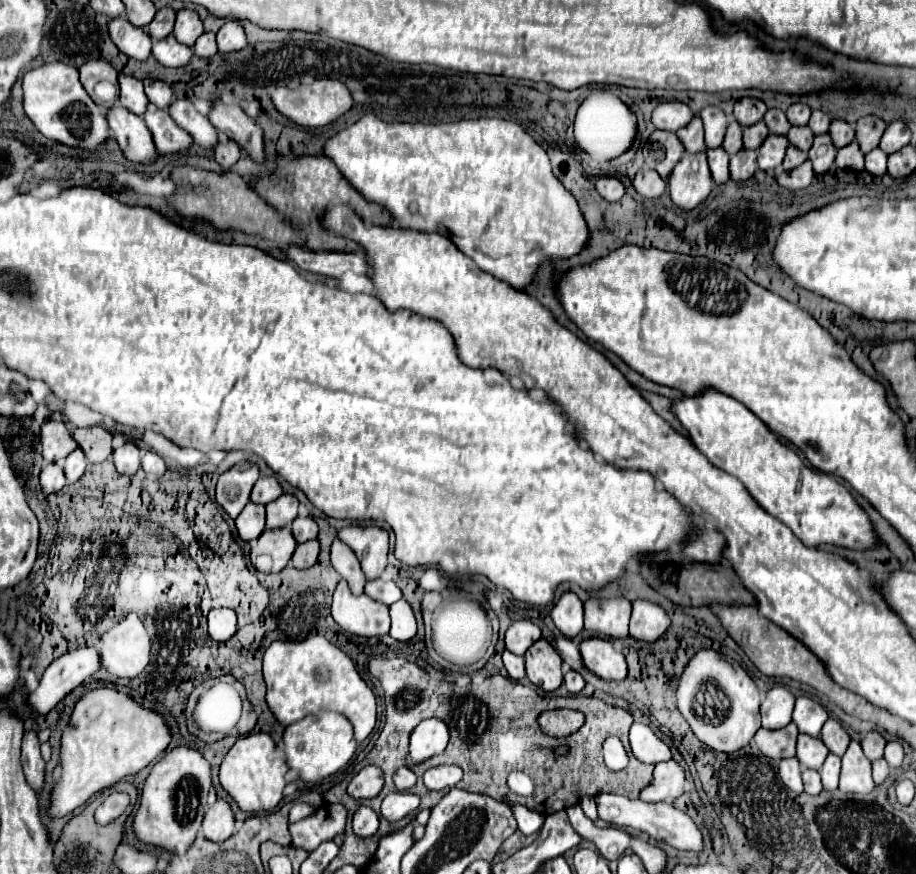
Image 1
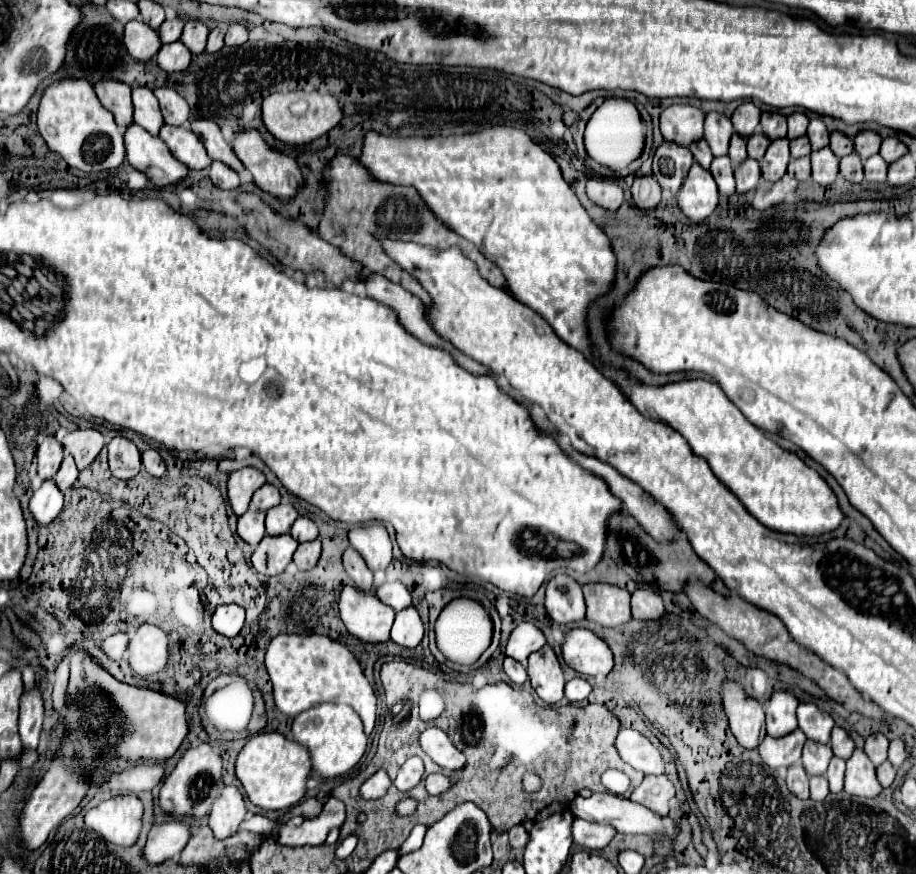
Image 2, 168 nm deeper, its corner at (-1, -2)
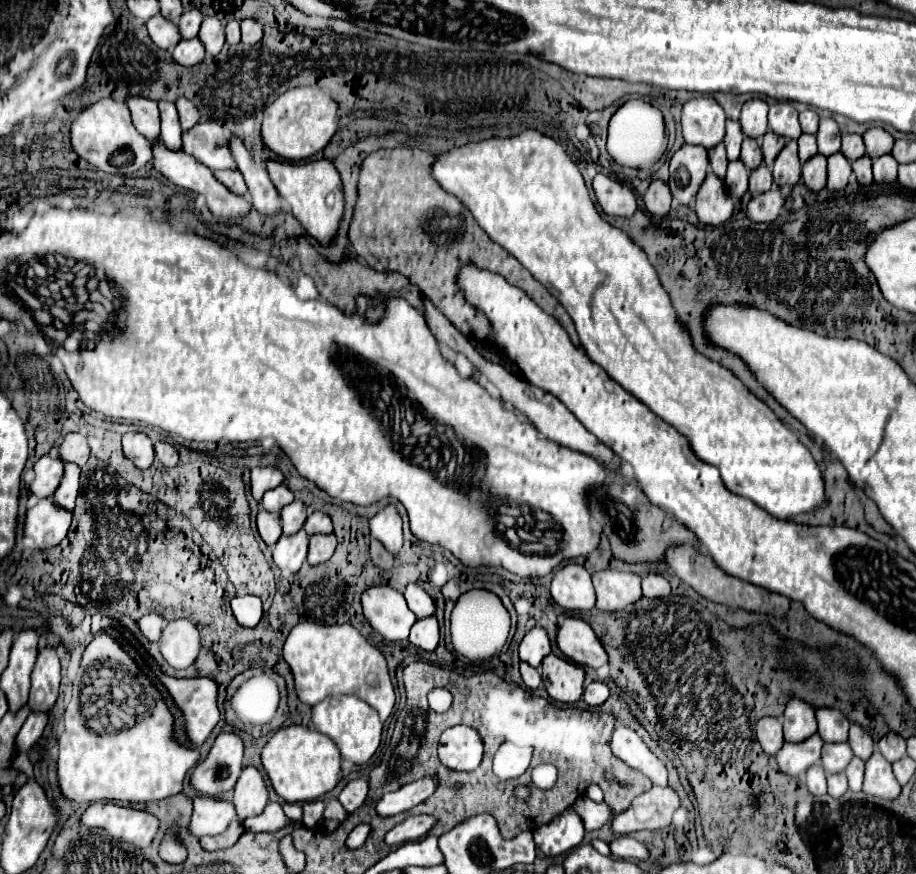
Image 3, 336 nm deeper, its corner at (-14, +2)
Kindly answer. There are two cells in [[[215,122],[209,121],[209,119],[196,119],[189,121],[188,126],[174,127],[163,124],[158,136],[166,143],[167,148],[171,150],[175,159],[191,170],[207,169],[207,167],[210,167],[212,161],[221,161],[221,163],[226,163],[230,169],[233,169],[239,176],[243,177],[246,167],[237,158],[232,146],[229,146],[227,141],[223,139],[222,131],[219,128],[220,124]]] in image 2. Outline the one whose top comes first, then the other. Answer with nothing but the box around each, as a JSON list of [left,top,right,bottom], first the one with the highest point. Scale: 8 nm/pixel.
[[188,119,246,177],[158,124,212,169]]

